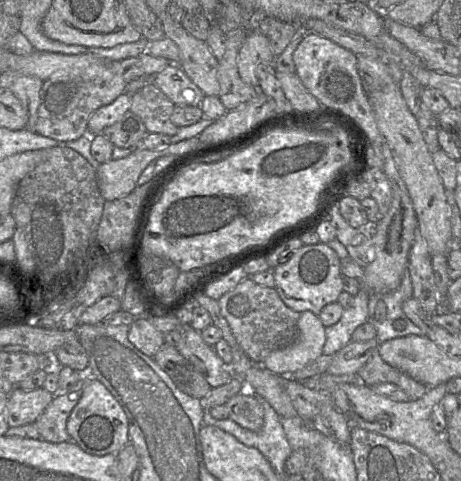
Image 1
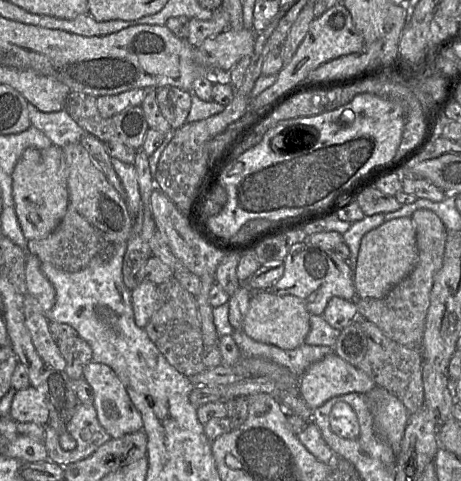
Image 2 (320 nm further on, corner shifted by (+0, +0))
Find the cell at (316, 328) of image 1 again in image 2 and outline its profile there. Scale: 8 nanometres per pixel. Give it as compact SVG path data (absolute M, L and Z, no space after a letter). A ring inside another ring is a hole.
M272 290L253 292L243 321L243 331L253 340L292 350L302 345L310 330L310 313L305 301L294 295L276 295Z

